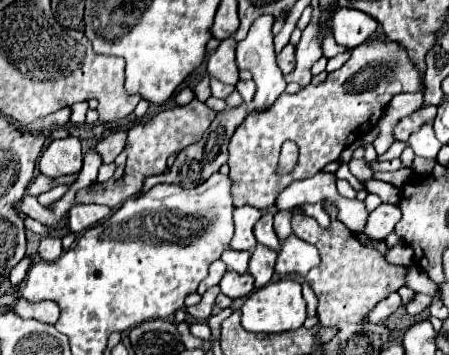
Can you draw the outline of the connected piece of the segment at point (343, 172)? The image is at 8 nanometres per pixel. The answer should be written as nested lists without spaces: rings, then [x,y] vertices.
[[[347,164],[341,165],[340,168],[336,171],[335,176],[337,178],[346,179],[352,188],[356,190],[356,192],[362,192],[362,190],[366,190],[364,188],[364,184],[358,180],[349,170]]]

